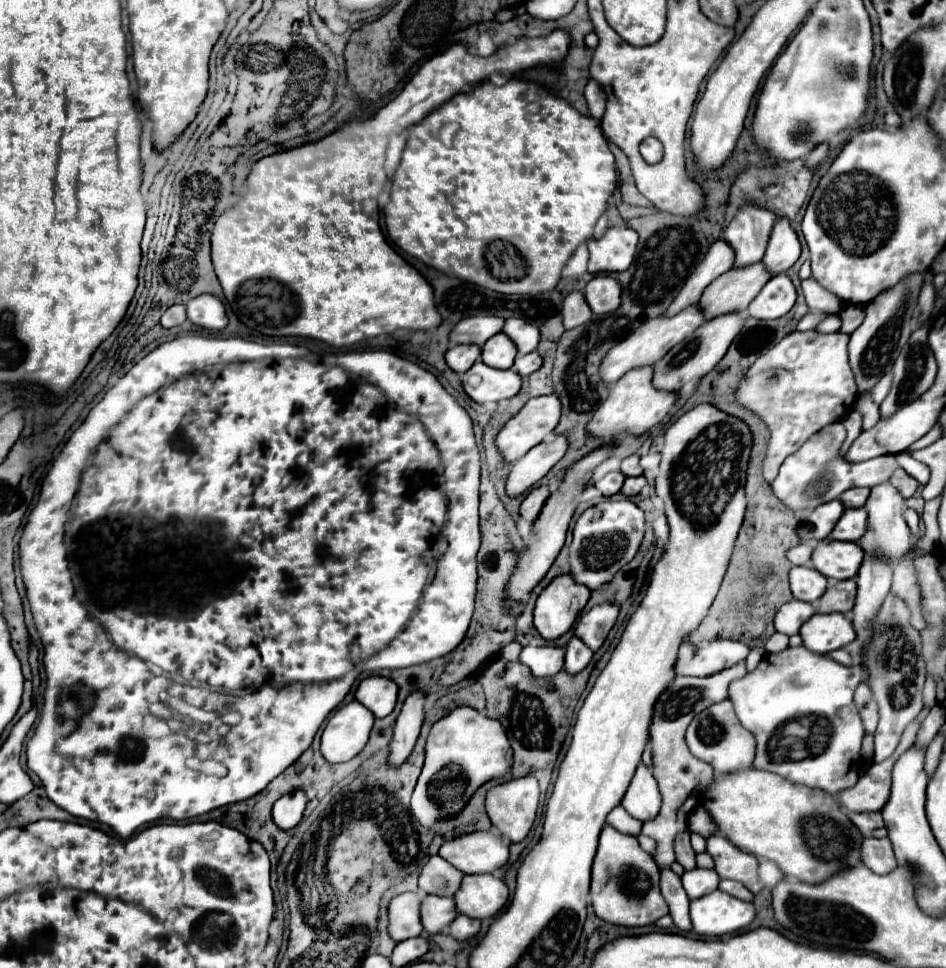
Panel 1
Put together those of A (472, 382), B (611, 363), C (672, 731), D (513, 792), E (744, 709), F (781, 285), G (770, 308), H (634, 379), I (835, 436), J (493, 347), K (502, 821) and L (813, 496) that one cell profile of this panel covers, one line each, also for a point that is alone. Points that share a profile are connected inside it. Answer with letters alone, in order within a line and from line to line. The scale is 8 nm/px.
A
B
C
D K
E
F G
H
I L
J

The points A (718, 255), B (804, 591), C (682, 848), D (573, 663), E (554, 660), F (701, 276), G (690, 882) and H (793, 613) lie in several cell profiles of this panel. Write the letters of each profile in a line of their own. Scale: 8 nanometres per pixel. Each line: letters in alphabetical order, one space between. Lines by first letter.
A F
B
C
D
E
G
H

